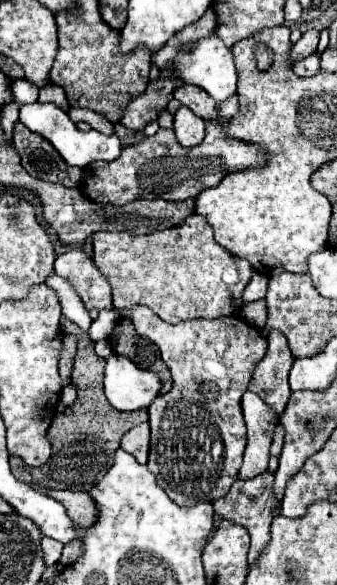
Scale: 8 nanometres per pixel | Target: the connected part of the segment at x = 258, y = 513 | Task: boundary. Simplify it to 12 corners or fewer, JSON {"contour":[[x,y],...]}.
{"contour":[[270,472],[234,482],[212,502],[224,520],[252,538],[248,564],[270,542],[276,504]]}

